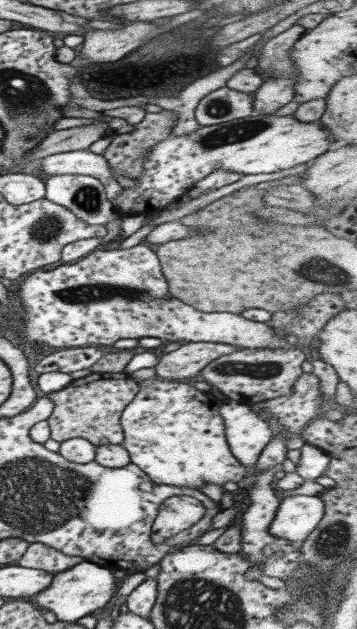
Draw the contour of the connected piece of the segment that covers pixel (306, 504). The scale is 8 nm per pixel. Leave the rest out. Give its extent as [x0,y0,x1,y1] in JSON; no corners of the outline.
[269,496,325,546]

